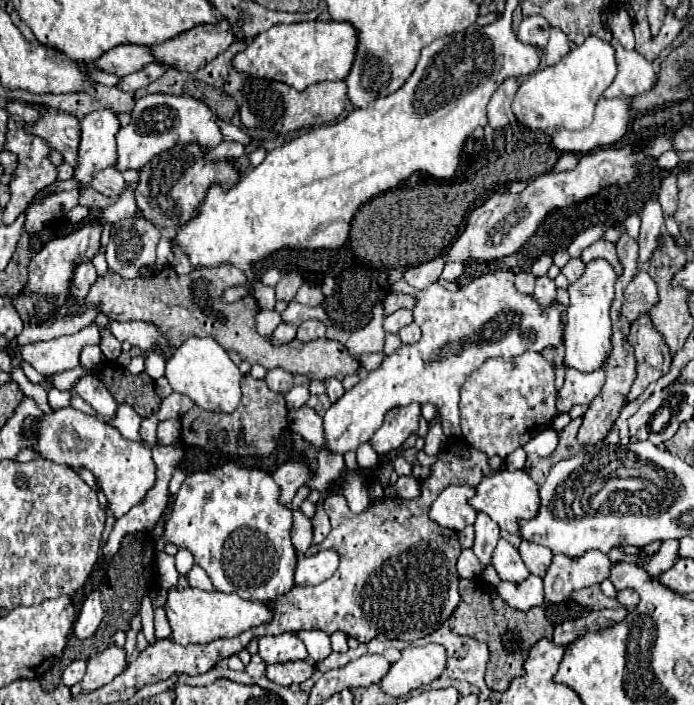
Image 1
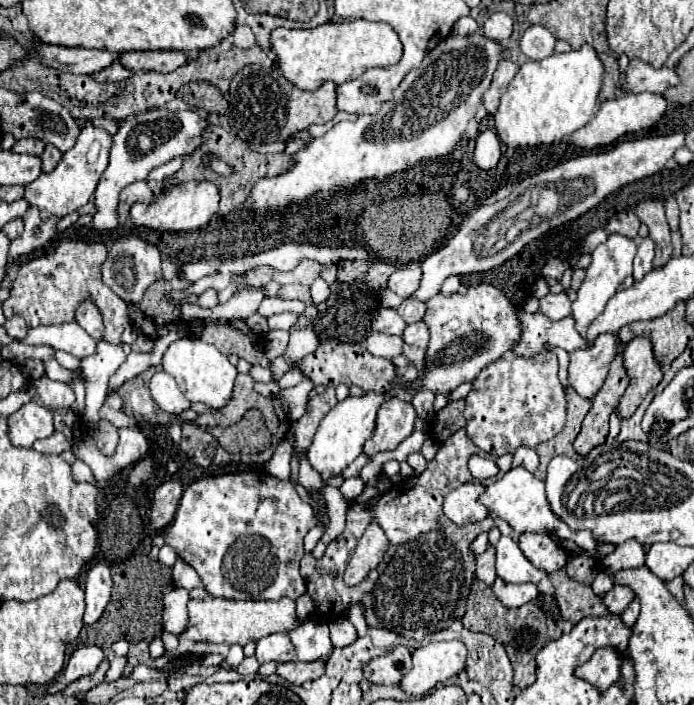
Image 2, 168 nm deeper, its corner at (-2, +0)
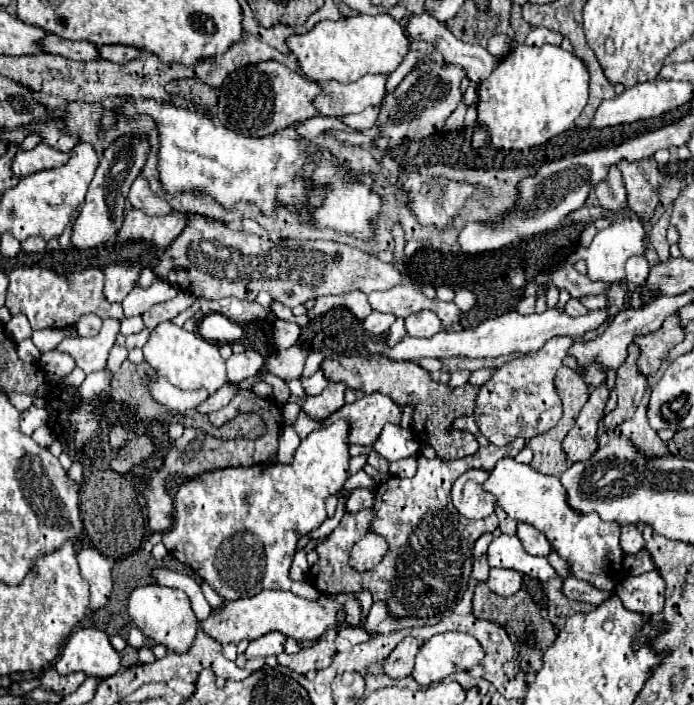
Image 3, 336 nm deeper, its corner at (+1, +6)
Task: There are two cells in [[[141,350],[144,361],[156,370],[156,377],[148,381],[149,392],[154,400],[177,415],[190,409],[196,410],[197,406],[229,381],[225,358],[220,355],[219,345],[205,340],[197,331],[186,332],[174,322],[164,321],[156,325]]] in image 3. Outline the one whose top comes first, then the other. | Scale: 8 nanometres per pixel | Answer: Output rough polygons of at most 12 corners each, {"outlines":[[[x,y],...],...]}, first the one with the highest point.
{"outlines":[[[164,321],[141,350],[180,390],[229,381],[219,345]],[[156,375],[148,381],[154,400],[177,415],[197,409],[206,388],[180,390]]]}

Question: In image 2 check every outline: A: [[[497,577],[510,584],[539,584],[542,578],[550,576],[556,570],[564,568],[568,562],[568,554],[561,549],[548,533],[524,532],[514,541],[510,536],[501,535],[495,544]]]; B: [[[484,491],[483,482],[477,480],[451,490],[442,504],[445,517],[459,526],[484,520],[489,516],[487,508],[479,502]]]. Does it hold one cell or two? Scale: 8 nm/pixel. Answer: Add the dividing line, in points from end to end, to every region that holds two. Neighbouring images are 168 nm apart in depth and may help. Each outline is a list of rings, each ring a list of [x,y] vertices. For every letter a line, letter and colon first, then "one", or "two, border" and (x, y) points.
A: two, border (518, 541), (517, 545), (522, 553), (535, 566), (549, 575)
B: one

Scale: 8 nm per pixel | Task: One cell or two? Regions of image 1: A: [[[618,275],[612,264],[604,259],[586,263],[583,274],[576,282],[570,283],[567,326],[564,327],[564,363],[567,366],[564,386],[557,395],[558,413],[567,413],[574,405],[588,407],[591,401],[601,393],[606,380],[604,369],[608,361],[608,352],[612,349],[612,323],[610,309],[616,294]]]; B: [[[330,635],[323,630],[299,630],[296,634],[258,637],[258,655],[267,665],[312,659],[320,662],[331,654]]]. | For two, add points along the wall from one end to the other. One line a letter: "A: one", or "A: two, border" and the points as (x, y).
A: two, border (567, 367), (571, 366), (586, 372), (597, 369), (600, 366), (603, 367)
B: two, border (296, 634), (296, 637), (306, 649), (308, 658)

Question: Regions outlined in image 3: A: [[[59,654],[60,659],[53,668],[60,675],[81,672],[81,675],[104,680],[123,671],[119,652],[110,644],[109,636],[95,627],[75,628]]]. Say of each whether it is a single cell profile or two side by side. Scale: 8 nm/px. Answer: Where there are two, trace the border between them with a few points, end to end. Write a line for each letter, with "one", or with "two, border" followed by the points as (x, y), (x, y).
A: one

